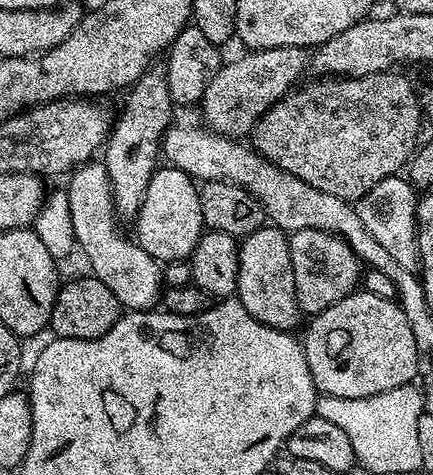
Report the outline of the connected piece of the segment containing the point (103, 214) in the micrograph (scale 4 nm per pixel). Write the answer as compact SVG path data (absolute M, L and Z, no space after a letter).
M92 160L80 165L69 179L67 191L75 241L91 266L90 273L115 294L124 309L150 311L163 294L163 268L134 239L127 239L119 232L113 191L104 163Z

